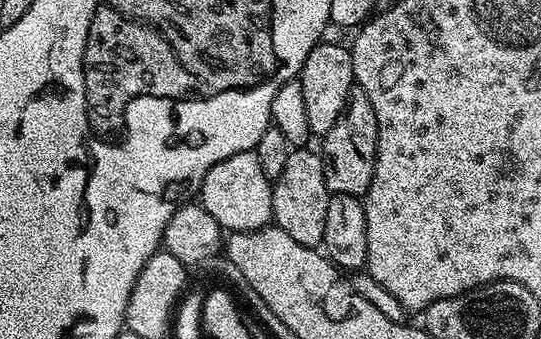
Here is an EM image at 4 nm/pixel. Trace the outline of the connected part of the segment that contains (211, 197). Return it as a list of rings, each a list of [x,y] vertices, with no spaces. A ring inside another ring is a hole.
[[[256,151],[234,154],[218,162],[218,166],[210,166],[198,189],[198,203],[207,210],[210,218],[220,223],[221,229],[228,232],[253,232],[273,223],[272,186],[273,181],[262,174]]]

